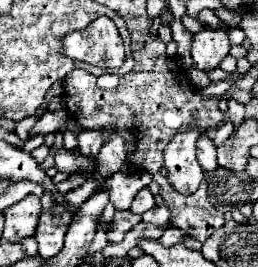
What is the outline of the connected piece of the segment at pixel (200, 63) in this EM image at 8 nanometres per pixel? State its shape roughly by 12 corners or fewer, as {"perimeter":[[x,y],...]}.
{"perimeter":[[204,27],[194,35],[192,59],[200,71],[214,71],[228,55],[224,29]]}

